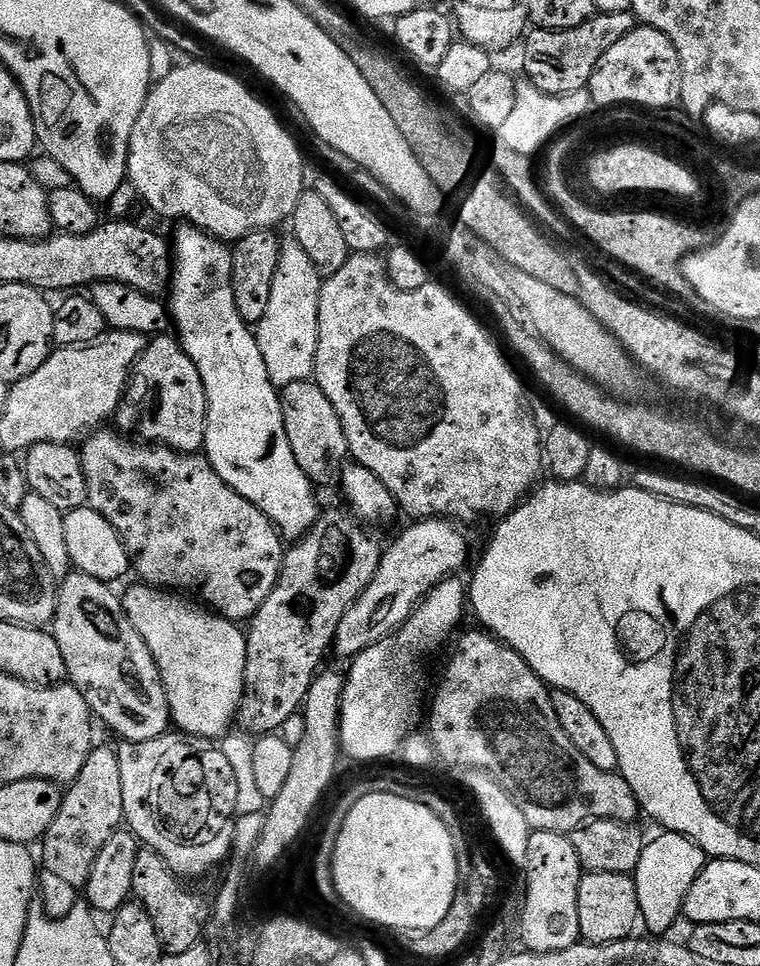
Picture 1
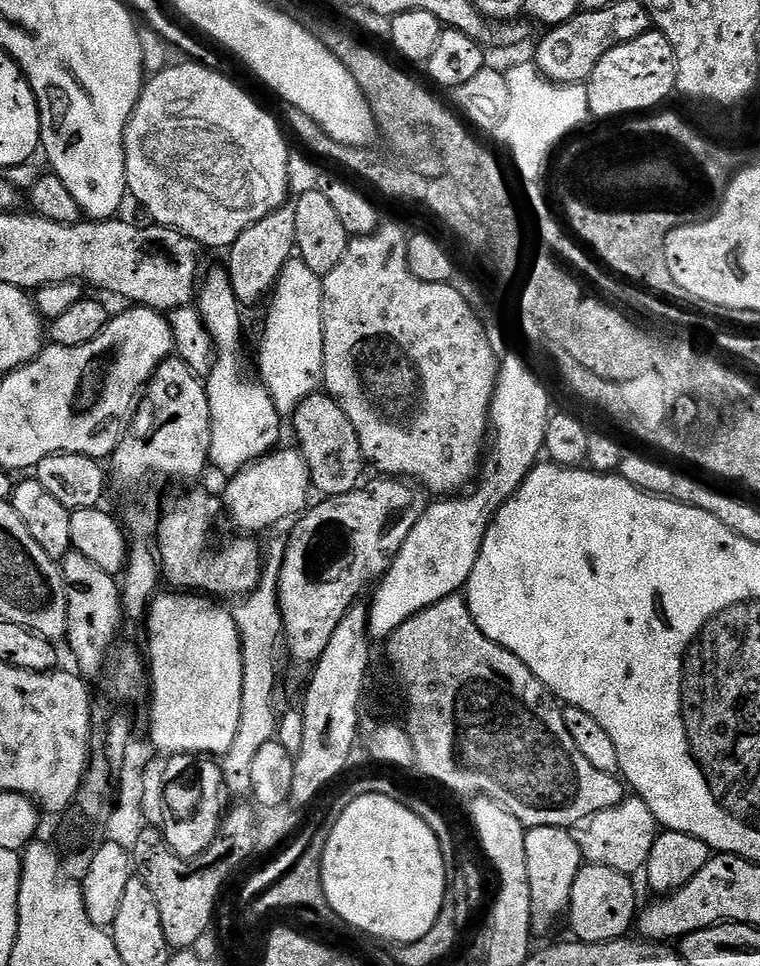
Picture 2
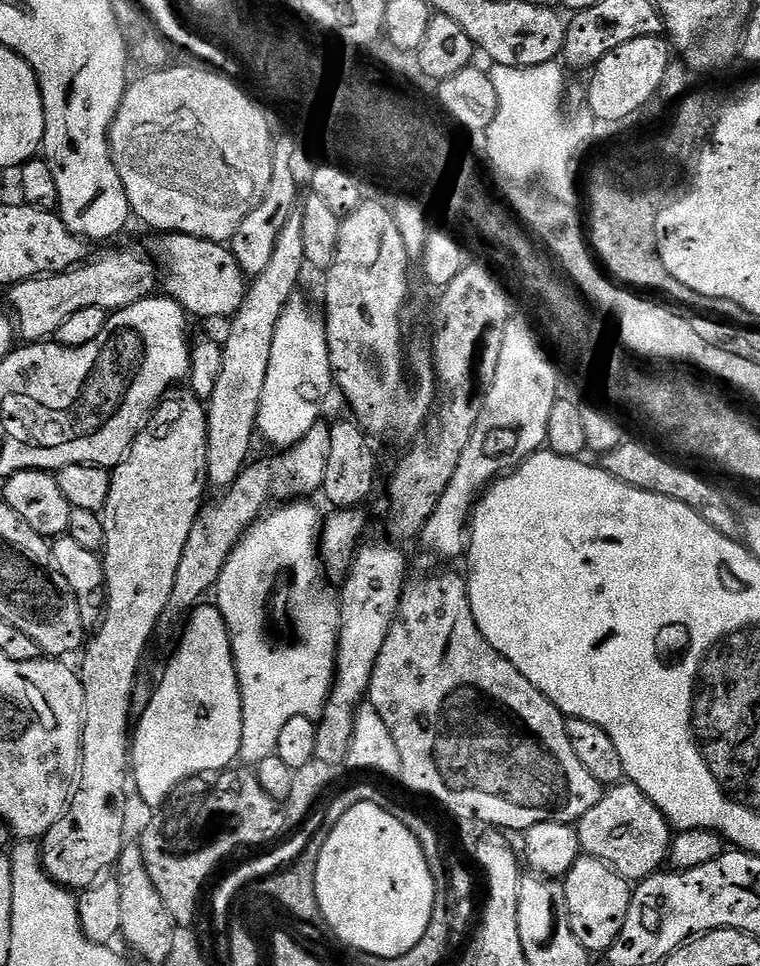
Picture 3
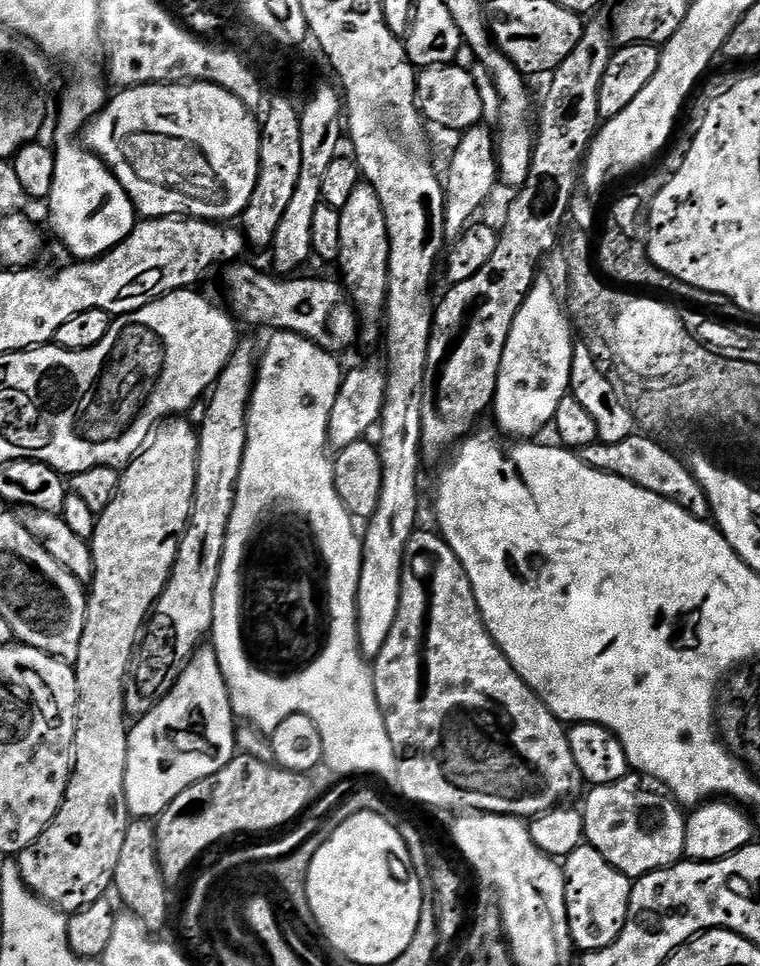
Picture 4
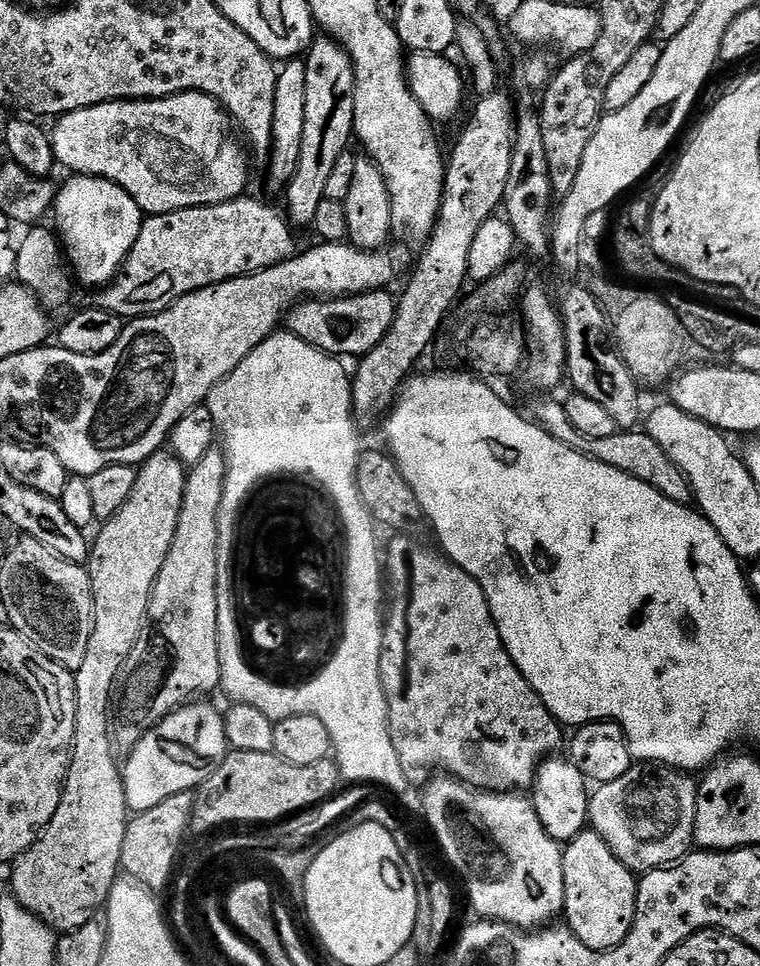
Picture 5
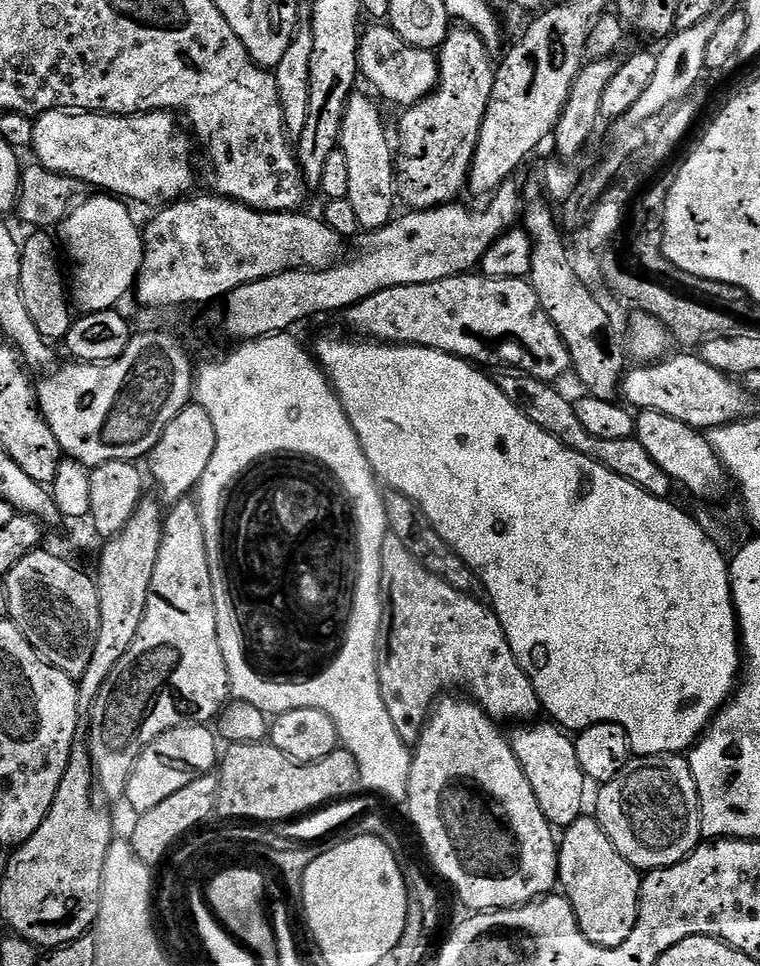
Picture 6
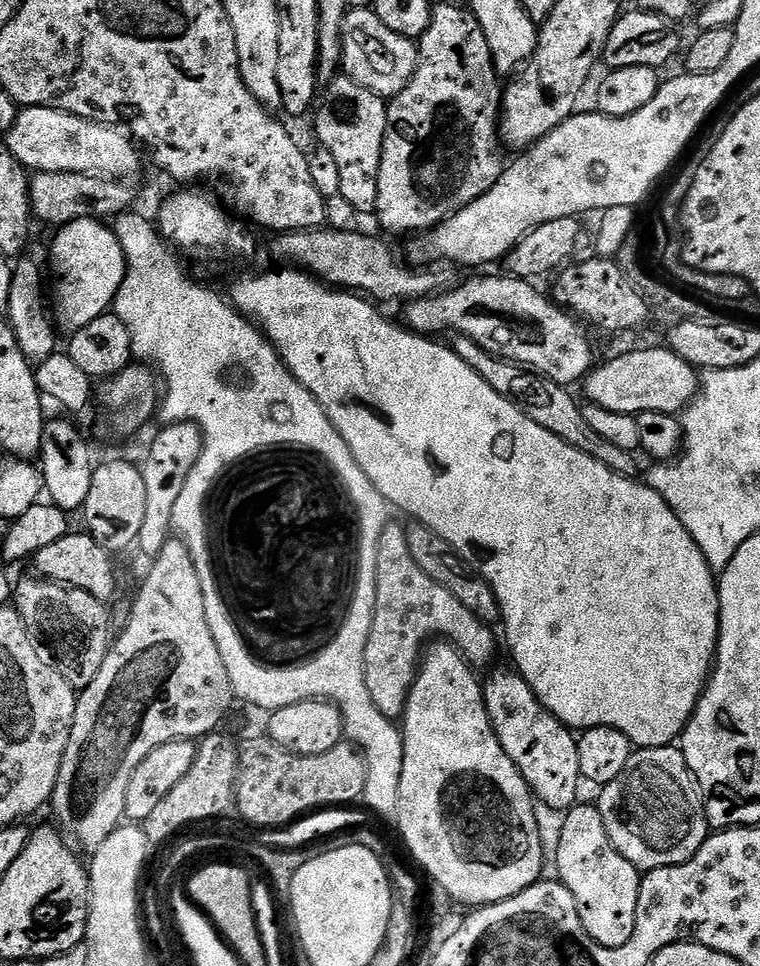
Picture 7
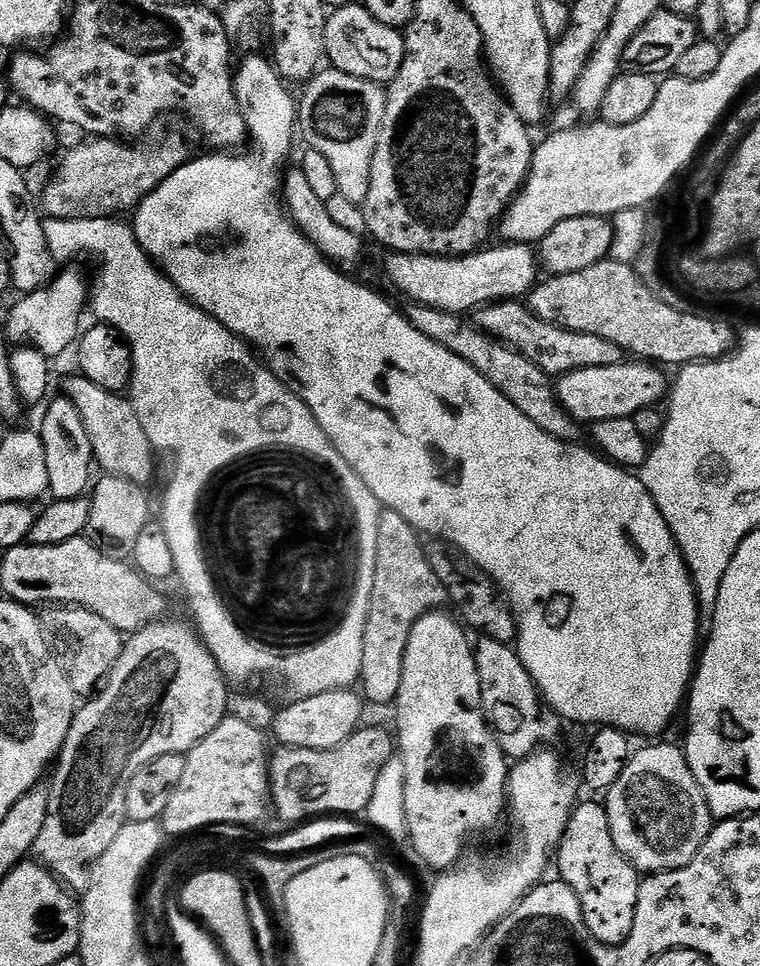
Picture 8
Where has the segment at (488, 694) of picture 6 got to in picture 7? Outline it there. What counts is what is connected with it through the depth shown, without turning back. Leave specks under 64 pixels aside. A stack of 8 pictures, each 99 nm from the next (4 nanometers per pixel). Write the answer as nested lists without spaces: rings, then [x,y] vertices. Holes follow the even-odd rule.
[[[389,522],[377,546],[376,611],[365,650],[367,671],[376,672],[376,676],[368,674],[365,678],[374,706],[389,718],[403,717],[404,705],[408,702],[422,660],[420,647],[435,636],[451,642],[469,664],[486,663],[496,652],[496,636],[488,628],[491,627],[466,610],[450,590],[424,573],[408,553],[406,528]]]

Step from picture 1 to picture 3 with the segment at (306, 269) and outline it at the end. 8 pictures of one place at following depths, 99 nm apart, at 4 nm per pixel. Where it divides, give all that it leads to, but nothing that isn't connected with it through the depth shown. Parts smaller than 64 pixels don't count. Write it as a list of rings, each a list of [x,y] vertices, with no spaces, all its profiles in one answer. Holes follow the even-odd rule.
[[[300,298],[289,300],[274,330],[274,346],[270,350],[270,370],[266,370],[266,386],[262,390],[260,413],[256,419],[259,435],[265,436],[277,449],[283,450],[296,444],[321,419],[320,403],[334,392],[334,377],[324,320],[315,316]]]

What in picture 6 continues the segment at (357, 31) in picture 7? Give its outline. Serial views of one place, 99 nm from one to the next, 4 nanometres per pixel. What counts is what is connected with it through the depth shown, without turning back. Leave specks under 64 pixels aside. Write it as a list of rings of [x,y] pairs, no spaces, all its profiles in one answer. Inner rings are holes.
[[[372,24],[361,33],[359,50],[359,73],[374,86],[386,100],[400,108],[411,107],[423,100],[436,88],[439,80],[439,59],[431,49],[412,47],[398,38],[386,24]]]

